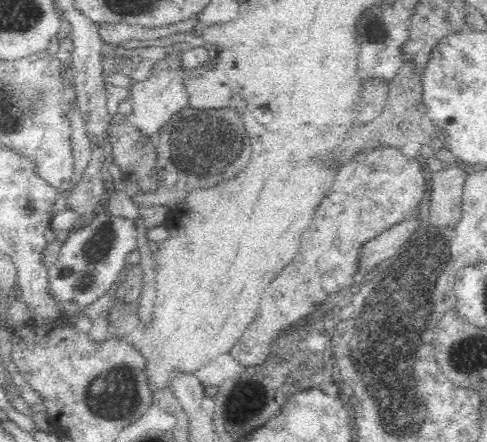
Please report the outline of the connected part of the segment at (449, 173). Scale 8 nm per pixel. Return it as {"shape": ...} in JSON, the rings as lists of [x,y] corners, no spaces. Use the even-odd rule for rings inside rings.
{"shape":[[[461,164],[428,173],[430,214],[426,226],[441,229],[455,228],[459,224],[462,194],[468,175],[469,169]]]}

